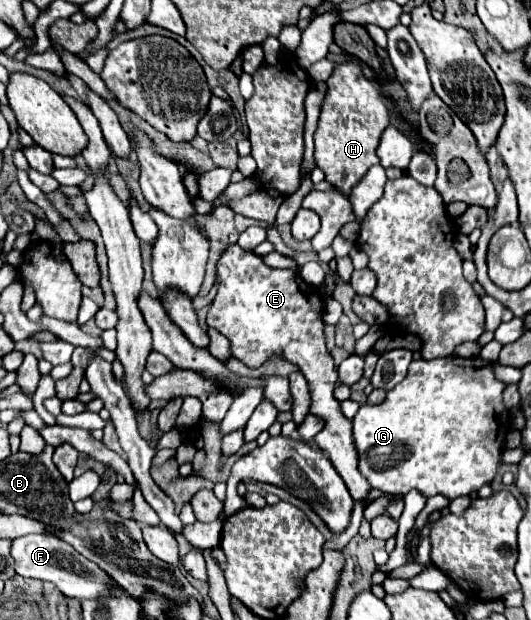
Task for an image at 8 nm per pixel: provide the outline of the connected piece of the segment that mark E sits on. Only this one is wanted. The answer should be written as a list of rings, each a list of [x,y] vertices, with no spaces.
[[[231,243],[221,253],[215,269],[217,295],[207,313],[207,325],[215,327],[231,343],[233,357],[249,367],[259,367],[273,353],[285,355],[287,361],[295,363],[309,383],[311,413],[323,419],[323,429],[315,435],[319,449],[327,453],[337,473],[343,477],[351,497],[361,501],[369,493],[367,479],[357,469],[357,451],[351,437],[351,421],[341,413],[339,401],[335,399],[337,369],[333,357],[327,353],[323,335],[323,297],[319,289],[305,283],[299,271],[293,269],[273,269],[261,255],[241,249]]]

